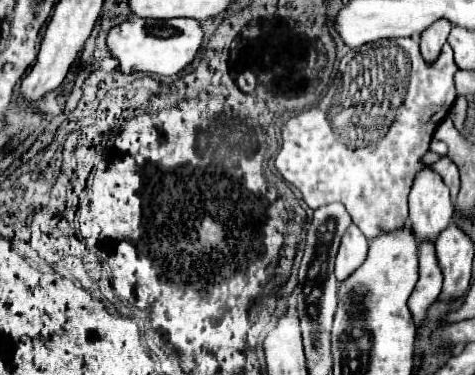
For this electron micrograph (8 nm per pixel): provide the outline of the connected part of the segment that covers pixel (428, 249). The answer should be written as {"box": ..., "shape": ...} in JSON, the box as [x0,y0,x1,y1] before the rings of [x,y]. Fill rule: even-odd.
{"box":[409,244,443,328],"shape":[[[419,244],[419,282],[409,298],[409,310],[413,312],[413,322],[419,328],[425,318],[425,310],[441,292],[443,274],[437,264],[435,244]]]}

